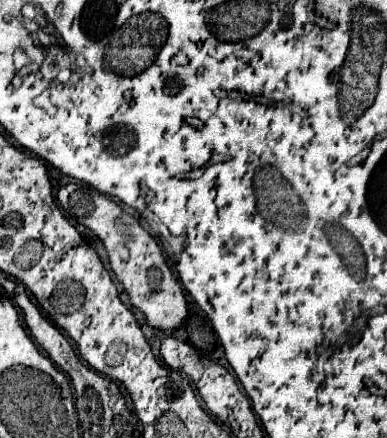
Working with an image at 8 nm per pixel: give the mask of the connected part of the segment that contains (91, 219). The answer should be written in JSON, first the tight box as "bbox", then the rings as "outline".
{"bbox":[57,184,187,332],"outline":[[[85,184],[61,186],[57,192],[57,200],[67,216],[87,226],[97,238],[101,238],[109,254],[111,270],[129,294],[131,304],[143,312],[147,324],[163,332],[175,332],[177,328],[181,328],[187,320],[187,300],[183,296],[183,288],[171,274],[159,244],[149,236],[147,230],[141,228],[139,220],[123,212],[111,198]]]}

